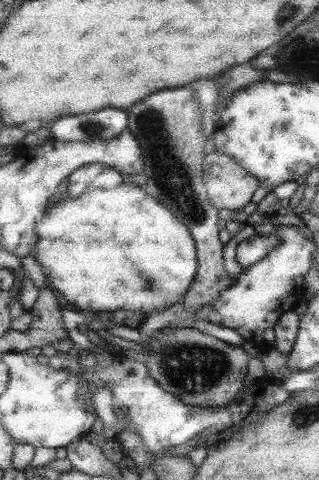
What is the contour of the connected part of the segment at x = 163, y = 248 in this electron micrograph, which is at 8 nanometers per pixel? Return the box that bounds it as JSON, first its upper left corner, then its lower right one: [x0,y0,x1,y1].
[33,183,199,316]

